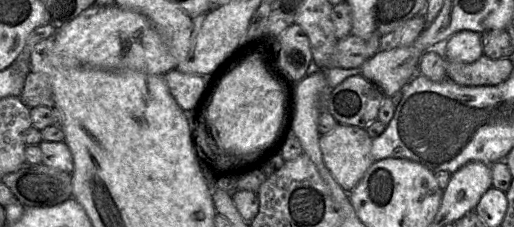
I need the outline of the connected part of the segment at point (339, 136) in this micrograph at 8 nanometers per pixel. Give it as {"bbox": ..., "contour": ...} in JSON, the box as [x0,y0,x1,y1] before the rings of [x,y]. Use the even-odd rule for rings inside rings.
{"bbox":[319,124,374,193],"contour":[[[338,124],[332,131],[319,137],[319,147],[327,168],[347,193],[356,187],[374,163],[371,154],[372,139],[361,127]]]}

